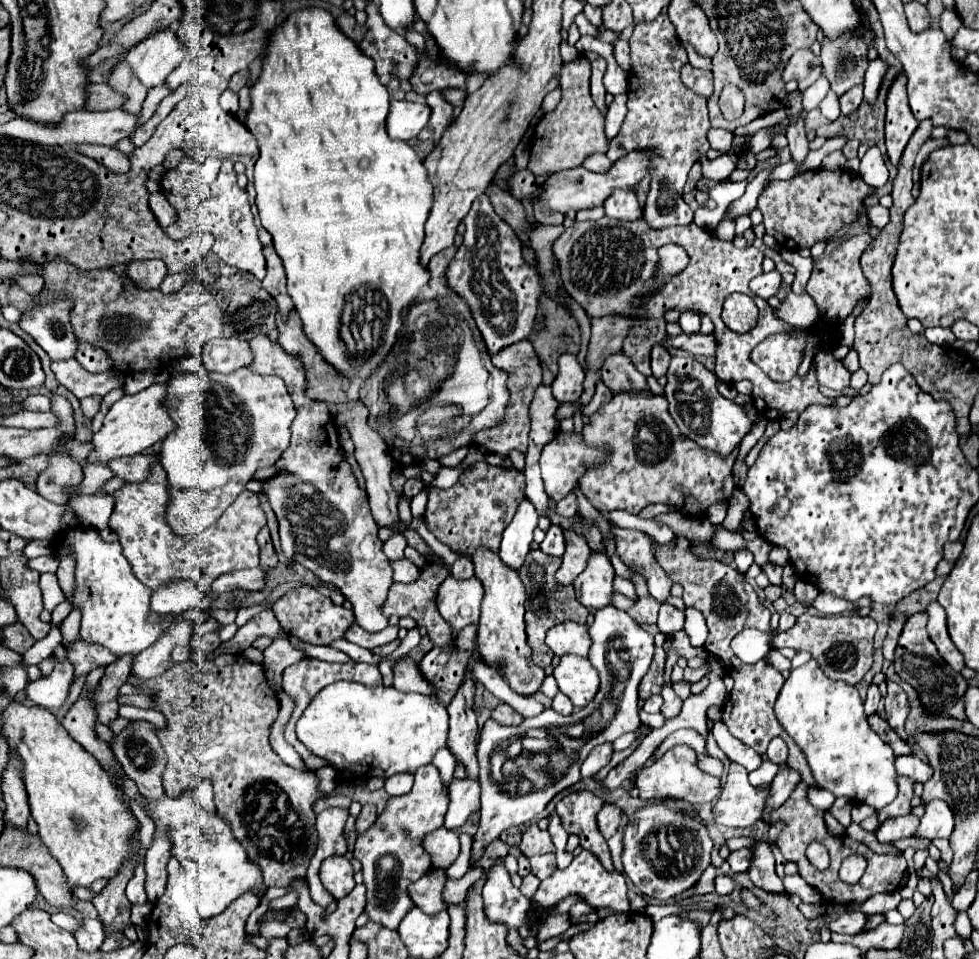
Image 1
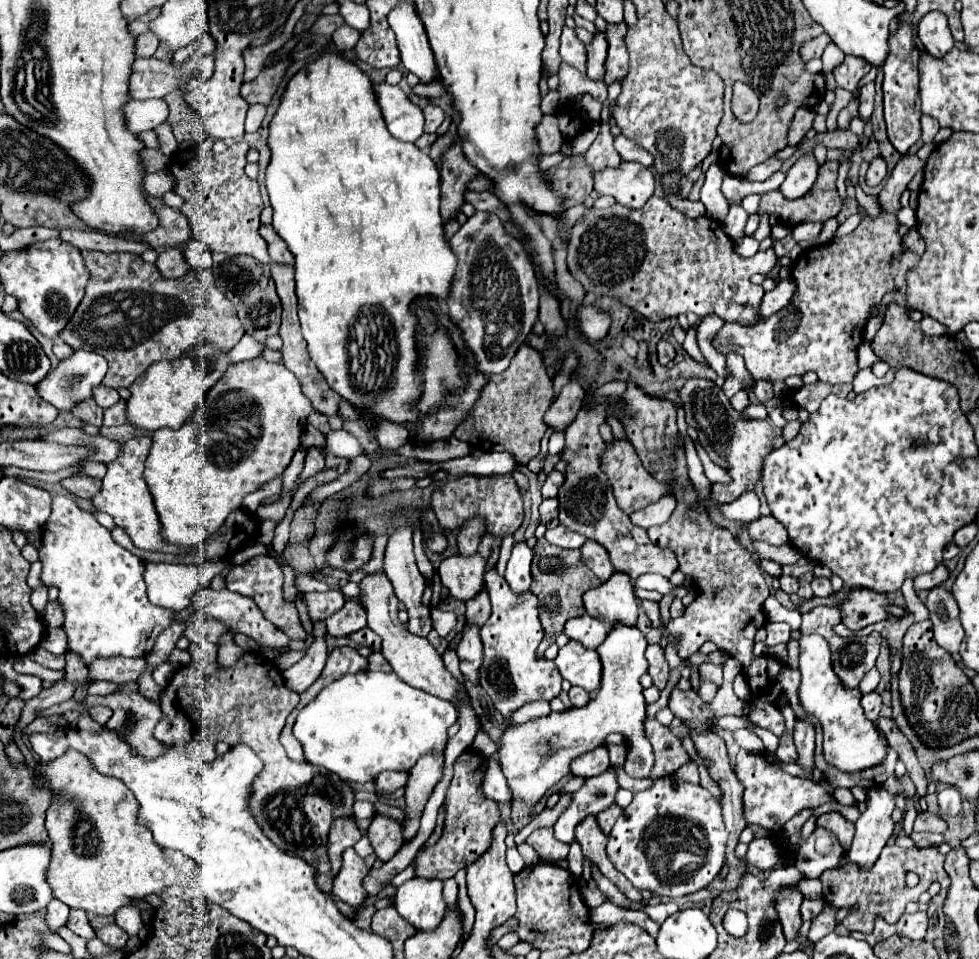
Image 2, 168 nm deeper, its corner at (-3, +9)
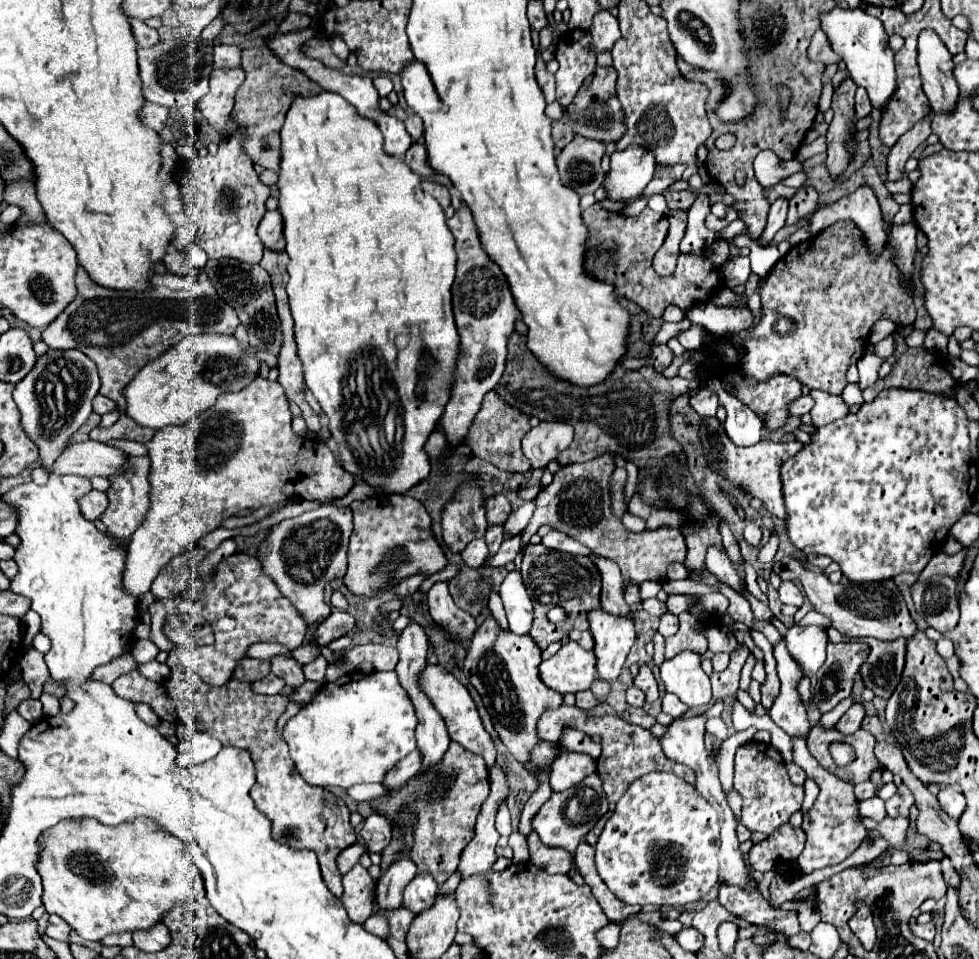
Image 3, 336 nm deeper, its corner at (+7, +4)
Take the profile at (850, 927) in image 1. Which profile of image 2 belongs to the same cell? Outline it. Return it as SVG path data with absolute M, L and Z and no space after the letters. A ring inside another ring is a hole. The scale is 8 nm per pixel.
M827 904L823 908L823 912L813 918L813 924L811 924L811 930L807 936L811 942L821 940L823 936L827 936L829 932L835 930L835 912L837 912L837 908L829 908L829 904Z

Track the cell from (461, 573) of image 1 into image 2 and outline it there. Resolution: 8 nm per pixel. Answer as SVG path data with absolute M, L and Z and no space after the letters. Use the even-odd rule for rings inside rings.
M479 516L469 518L457 534L457 546L459 546L459 554L463 556L471 556L473 552L477 552L477 546L481 542L485 534L485 520Z

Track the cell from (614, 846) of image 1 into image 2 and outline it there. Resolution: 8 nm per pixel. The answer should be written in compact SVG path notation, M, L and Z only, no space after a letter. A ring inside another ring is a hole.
M613 628L601 648L597 648L603 664L603 680L599 694L583 708L571 708L567 712L551 712L545 718L507 726L501 738L499 764L509 780L513 798L521 798L529 804L537 804L545 792L569 776L569 764L575 756L591 752L611 732L619 732L629 740L629 752L625 760L625 772L633 778L645 778L653 768L653 750L645 740L645 698L639 684L641 674L647 672L645 660L647 640L639 628Z

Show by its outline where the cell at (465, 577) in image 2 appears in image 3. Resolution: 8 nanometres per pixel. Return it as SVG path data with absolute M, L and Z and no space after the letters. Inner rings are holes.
M475 539L471 541L471 545L465 547L465 551L461 553L461 559L467 567L473 567L473 569L479 569L483 565L487 557L487 545L485 545L485 539Z

